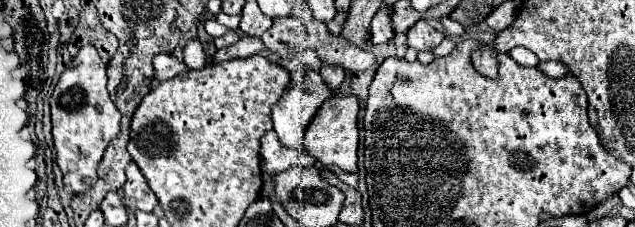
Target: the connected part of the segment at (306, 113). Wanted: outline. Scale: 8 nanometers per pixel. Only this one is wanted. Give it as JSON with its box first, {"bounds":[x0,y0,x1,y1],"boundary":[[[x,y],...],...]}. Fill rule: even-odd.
{"bounds":[272,72,332,150],"boundary":[[[308,72],[302,84],[294,86],[290,92],[284,92],[272,110],[274,132],[278,140],[288,148],[304,150],[302,132],[306,130],[322,102],[330,96],[332,90],[326,86],[318,72]]]}

